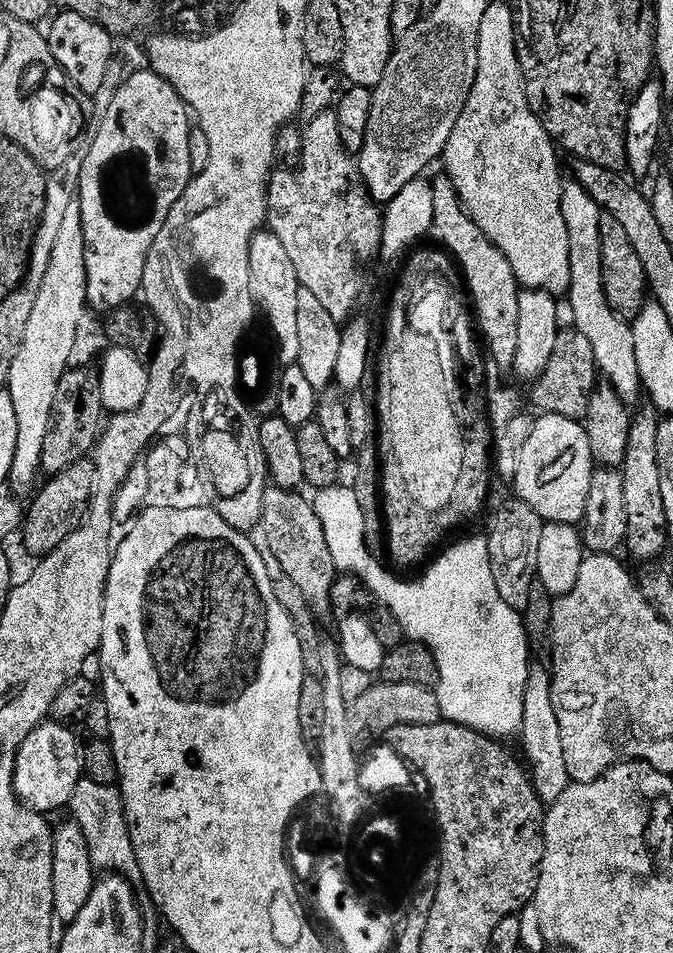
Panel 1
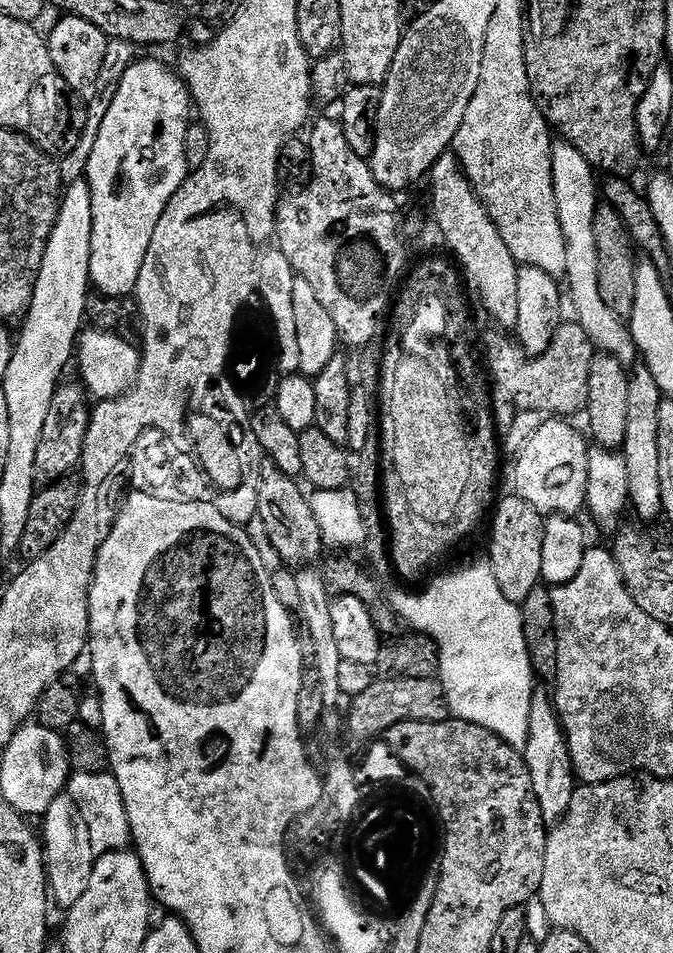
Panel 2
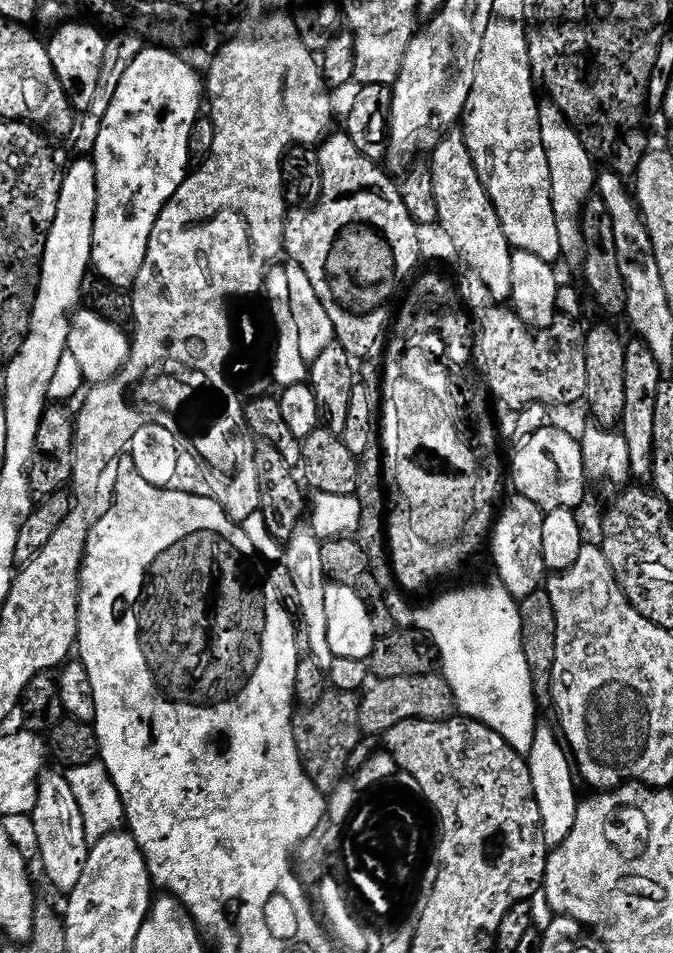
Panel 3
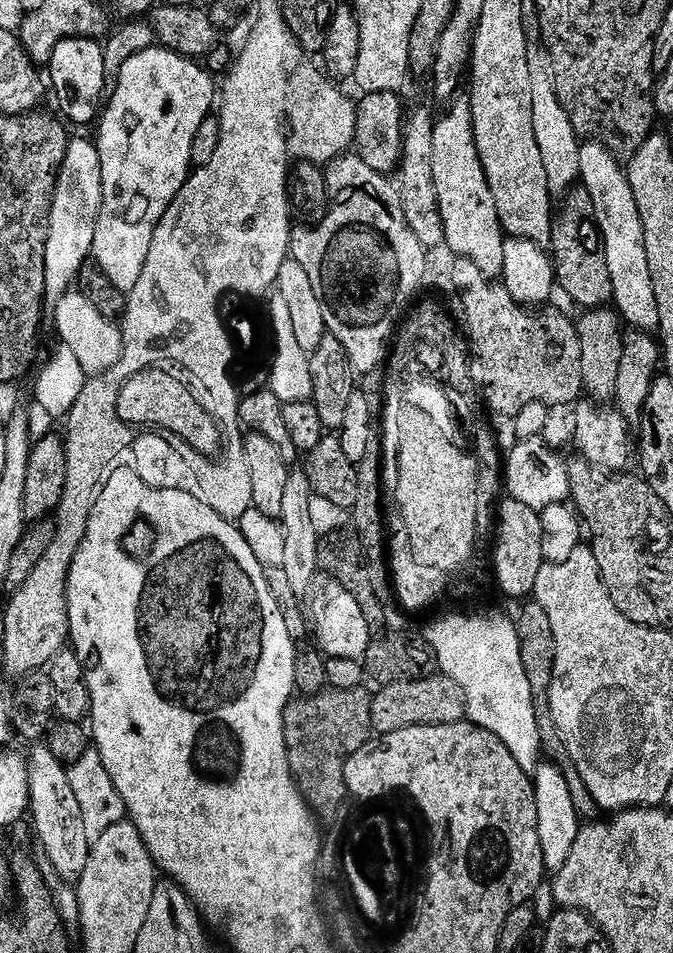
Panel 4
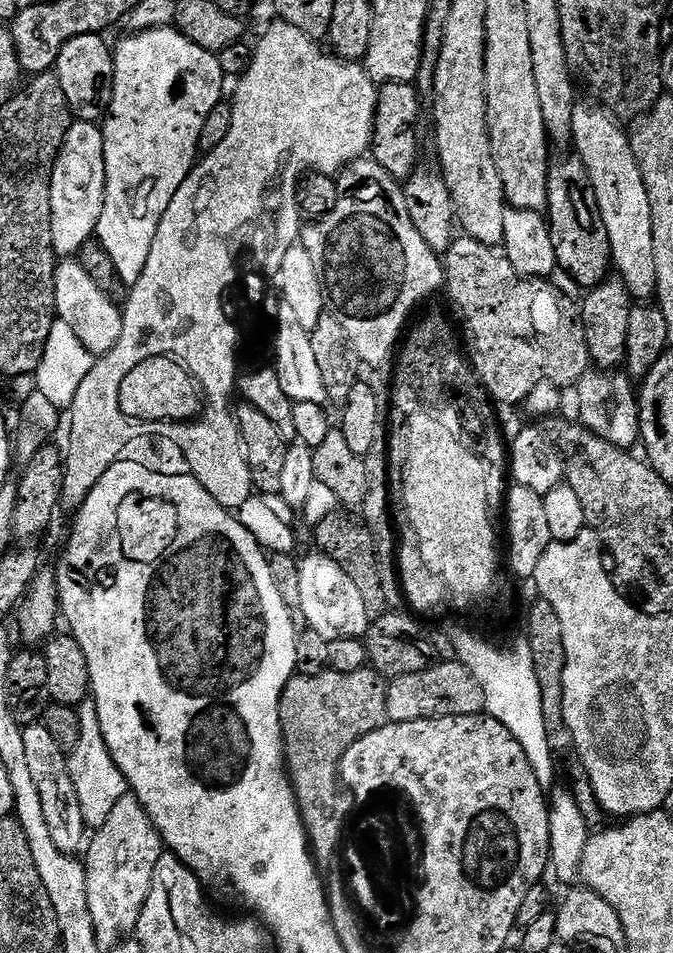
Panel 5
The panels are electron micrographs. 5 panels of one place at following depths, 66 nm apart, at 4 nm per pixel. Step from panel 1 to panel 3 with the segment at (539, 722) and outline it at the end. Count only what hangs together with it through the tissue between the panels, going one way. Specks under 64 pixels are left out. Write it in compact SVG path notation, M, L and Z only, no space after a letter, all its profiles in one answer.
M540 724L536 727L531 749L526 753L531 776L532 802L533 805L536 804L540 816L542 836L548 844L546 846L550 848L561 845L569 837L580 801L580 794L577 794L574 784L576 776L573 763L567 749L559 743L561 741L557 731Z

